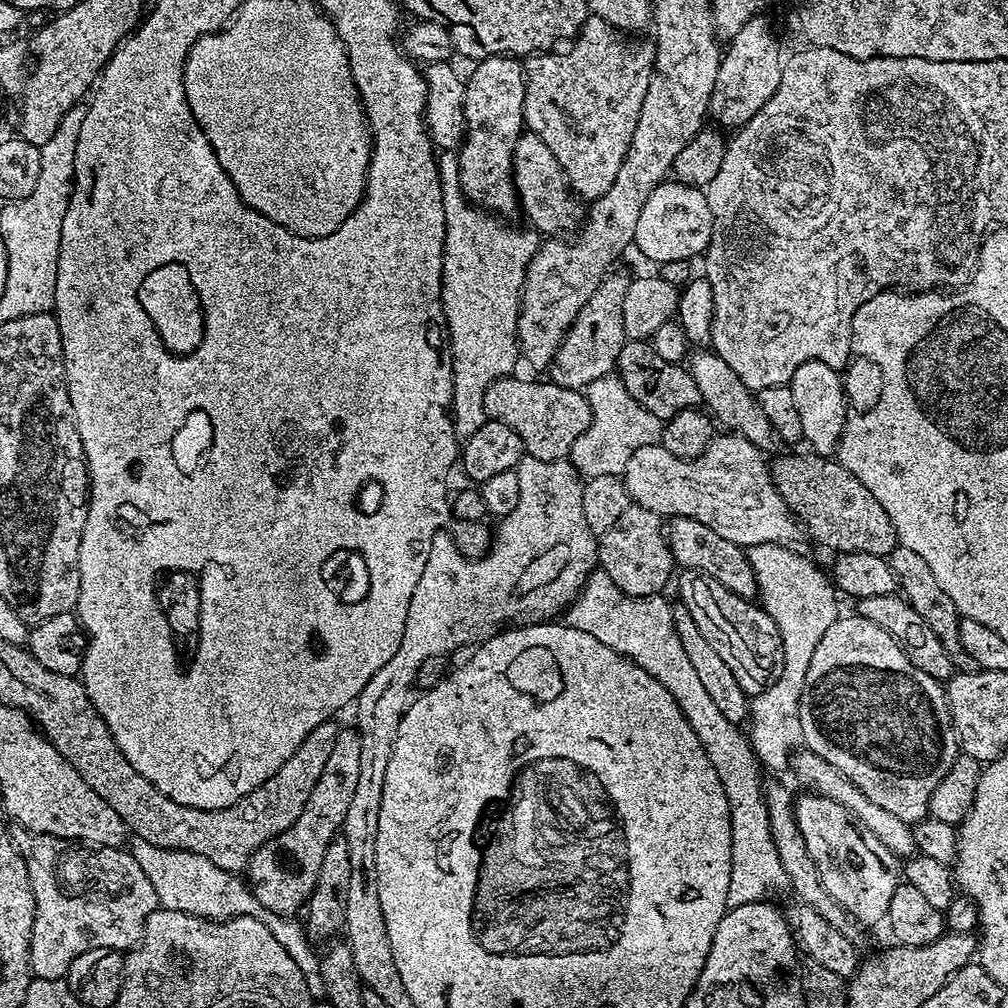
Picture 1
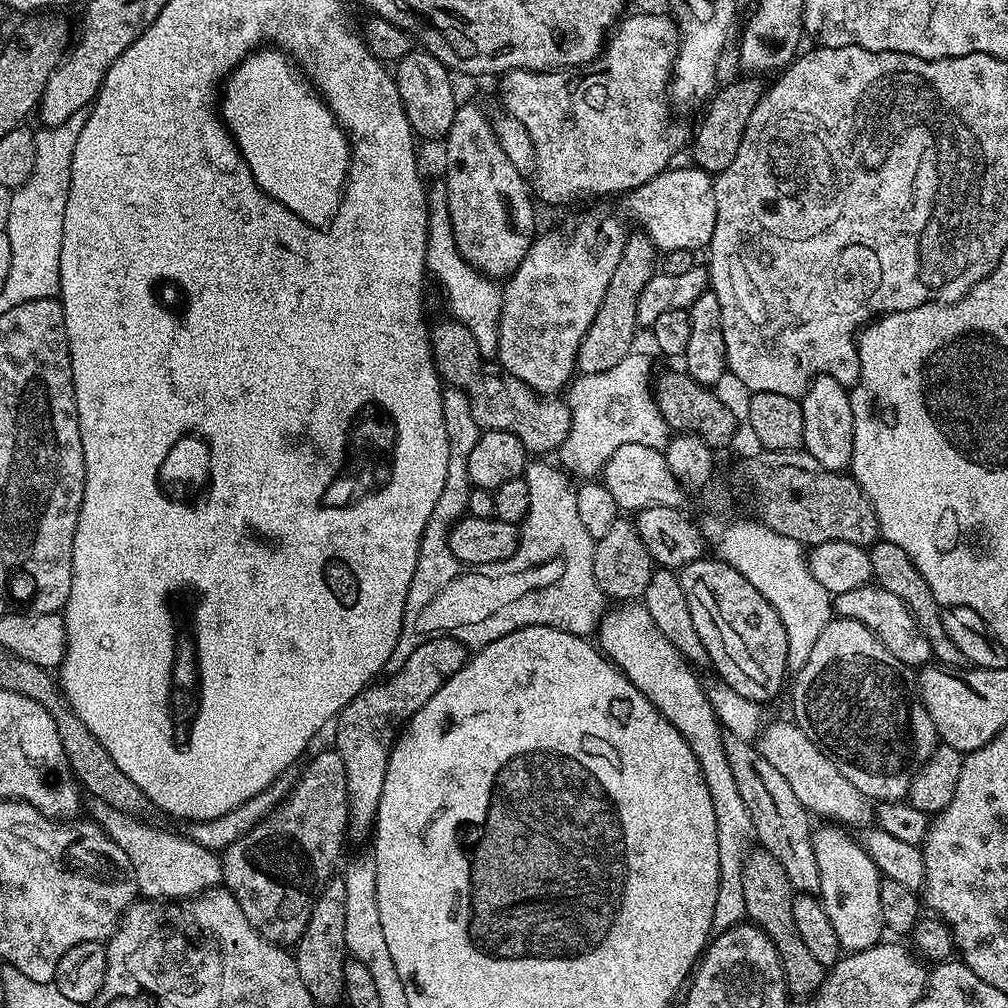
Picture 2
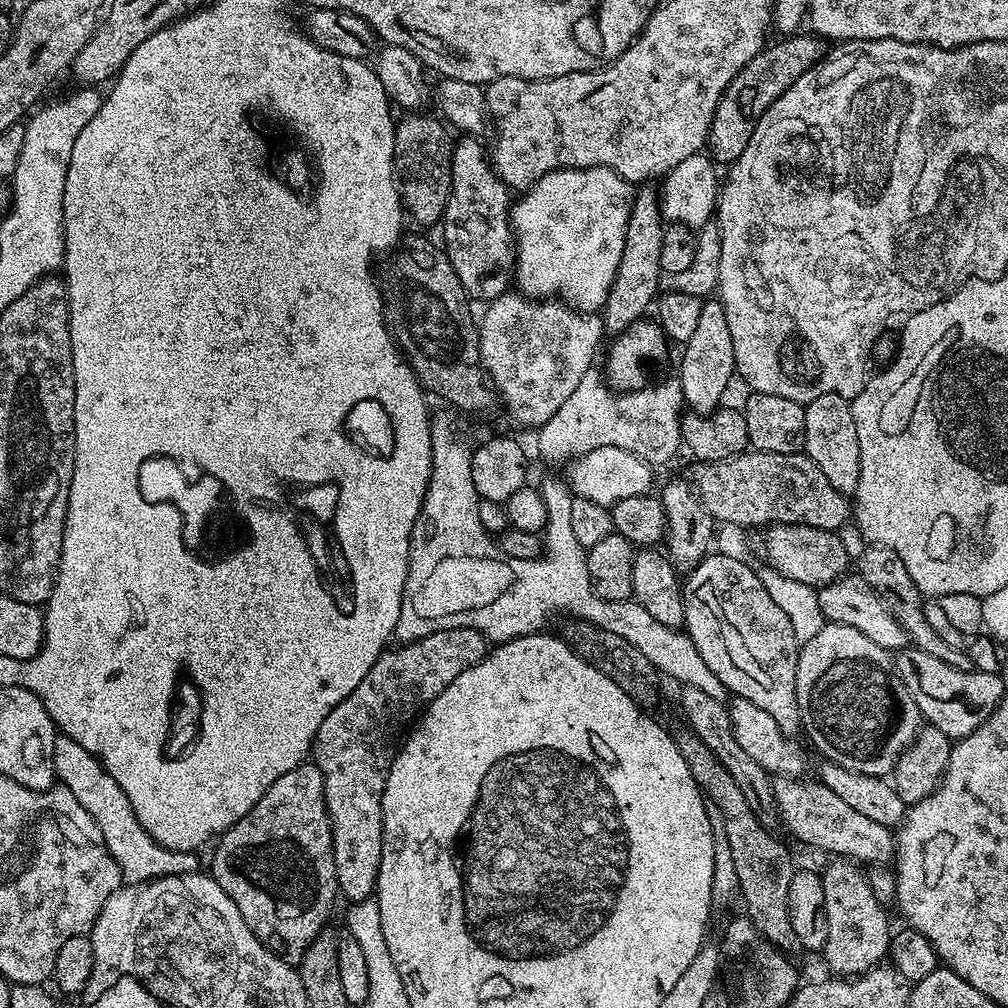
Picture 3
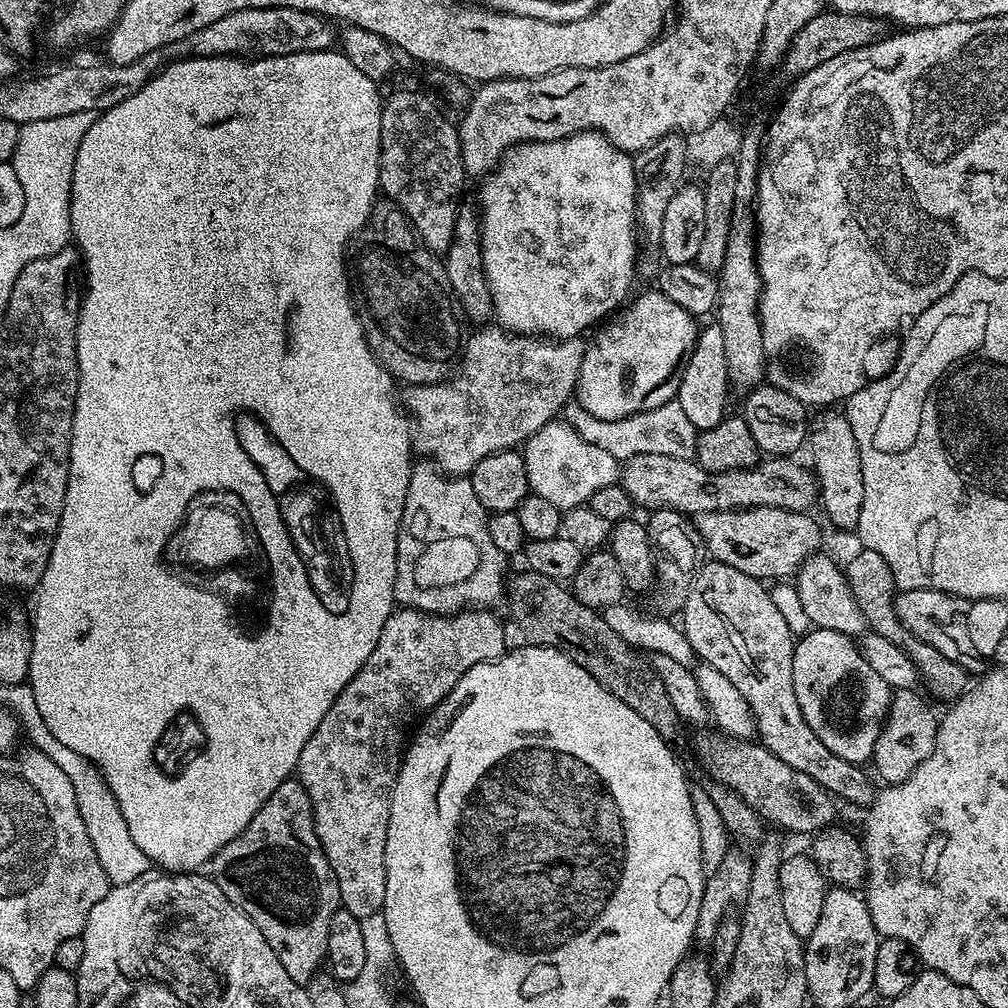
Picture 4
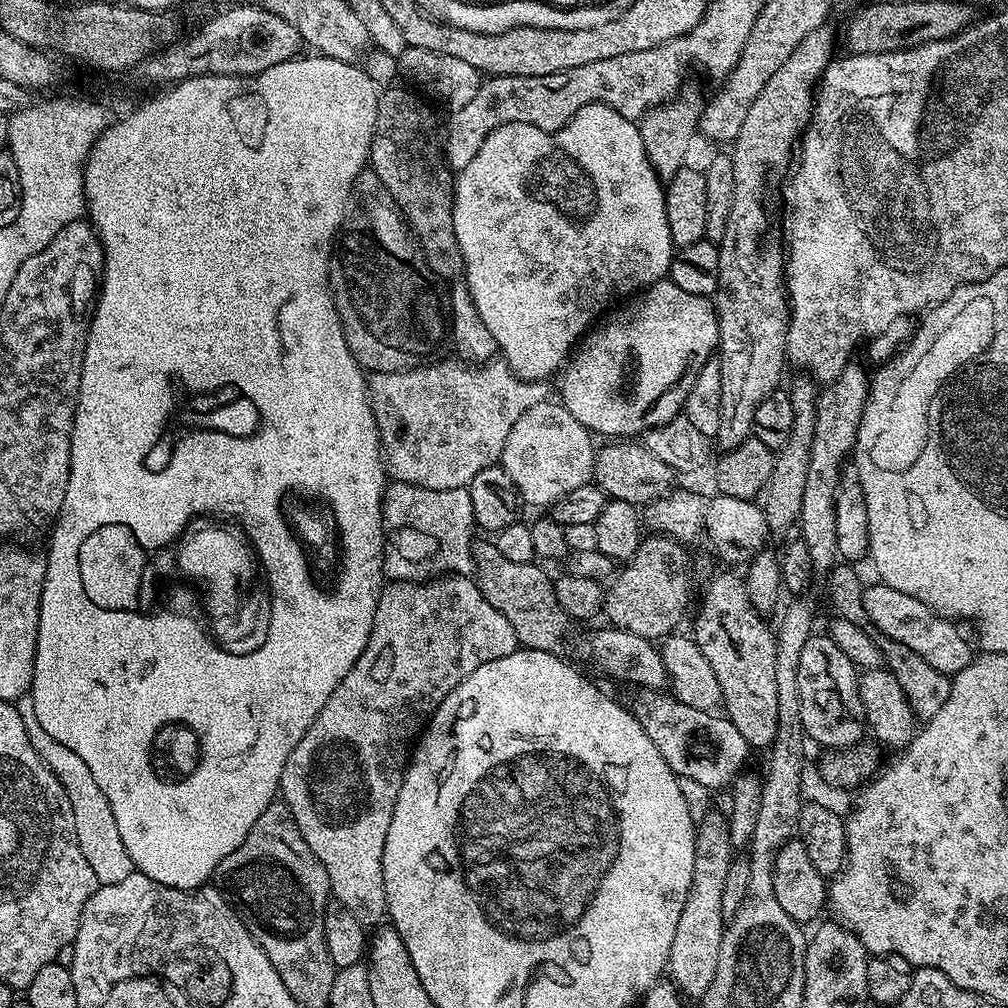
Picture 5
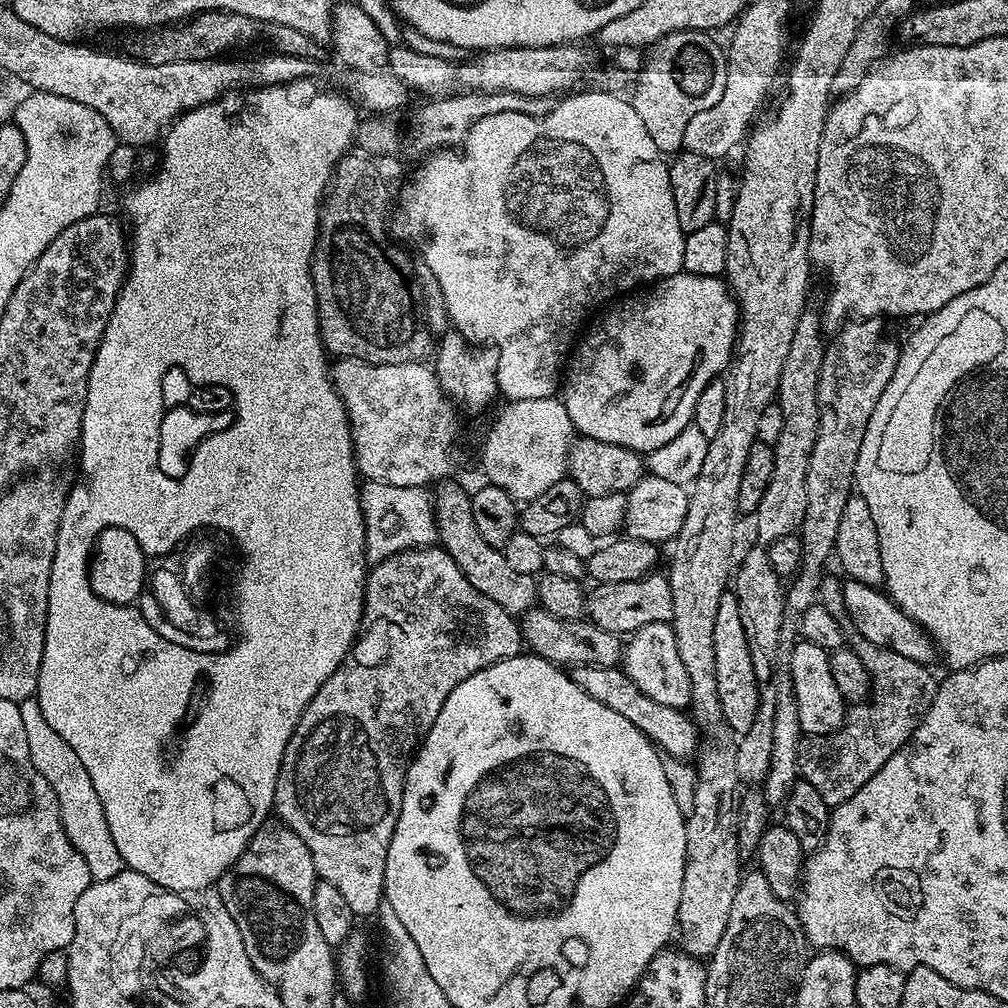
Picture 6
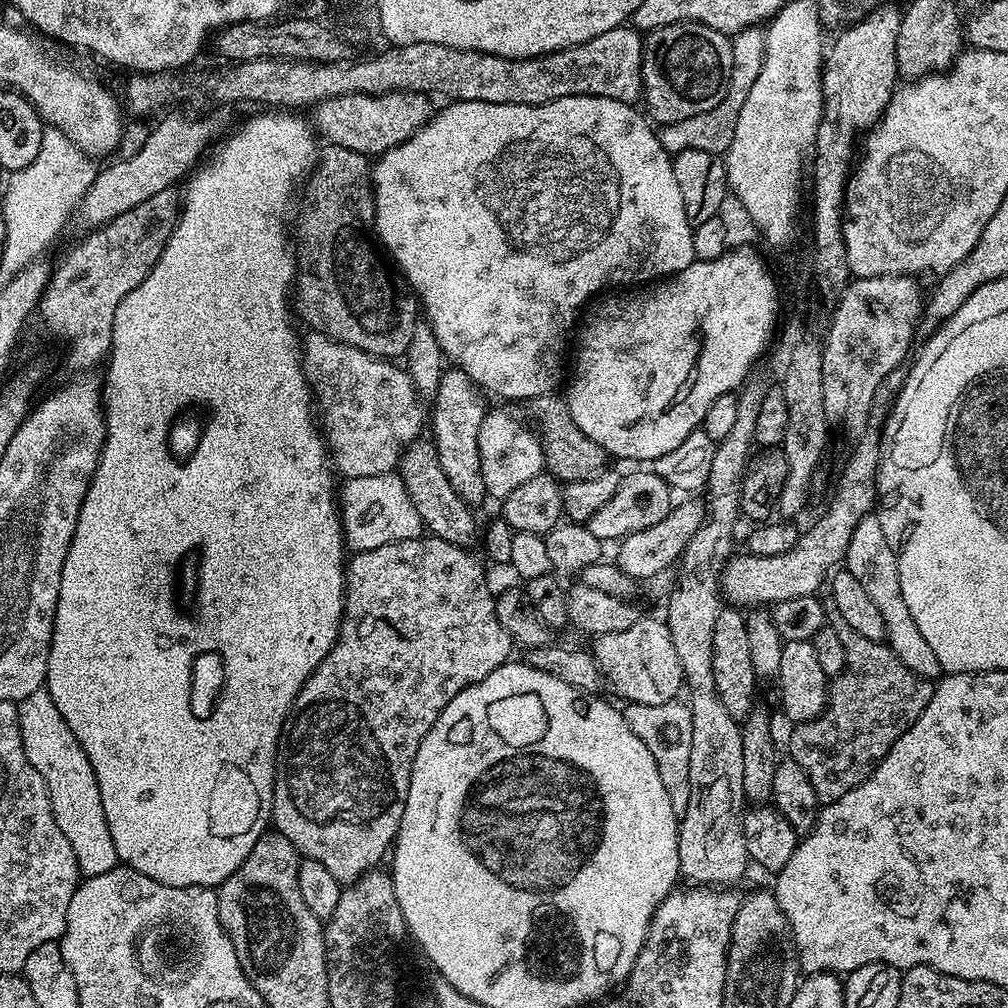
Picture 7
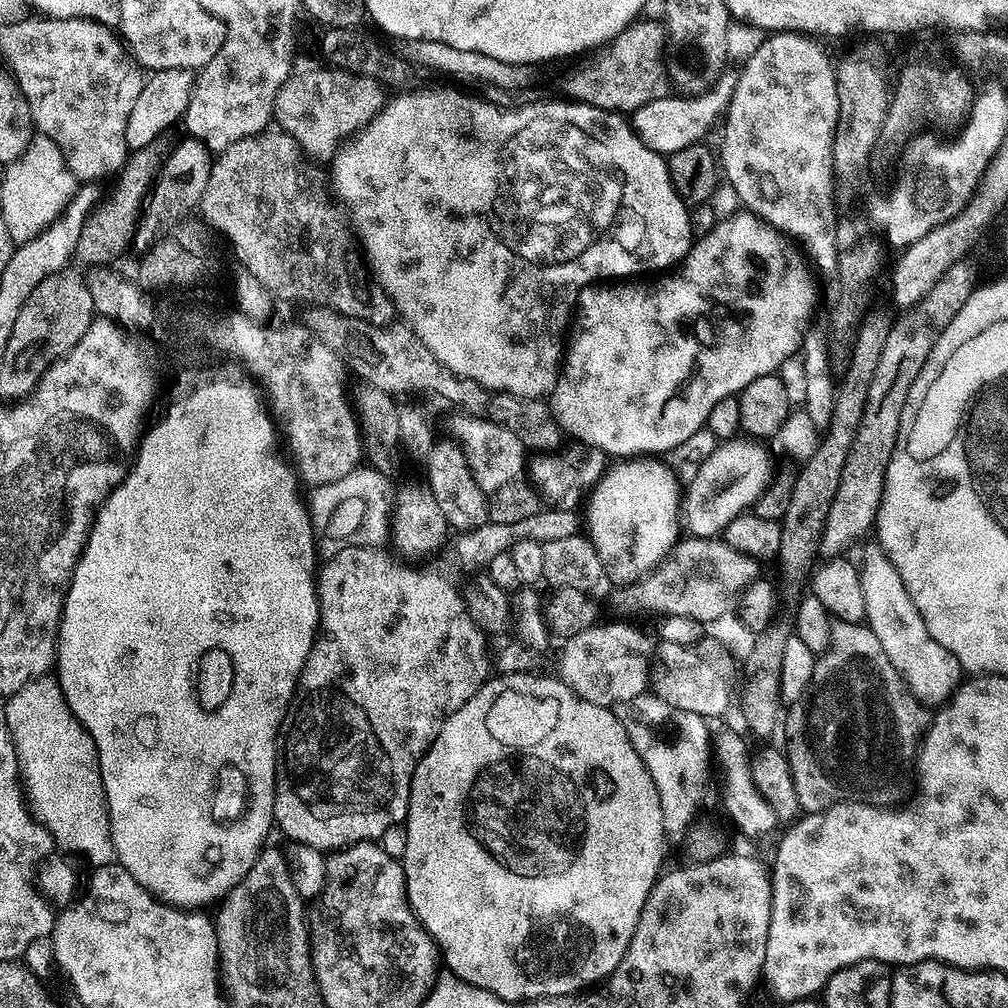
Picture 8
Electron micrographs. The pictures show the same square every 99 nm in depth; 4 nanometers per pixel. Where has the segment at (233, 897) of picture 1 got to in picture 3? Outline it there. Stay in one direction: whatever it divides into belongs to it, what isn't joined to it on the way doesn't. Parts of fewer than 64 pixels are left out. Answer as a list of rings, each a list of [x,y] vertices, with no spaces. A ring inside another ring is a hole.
[[[57,735],[54,742],[54,754],[52,755],[52,770],[55,779],[63,787],[78,798],[82,810],[94,818],[98,830],[102,830],[104,844],[108,853],[118,862],[121,877],[128,884],[145,884],[147,880],[157,880],[163,876],[180,876],[183,872],[197,871],[198,858],[196,852],[175,852],[169,848],[162,847],[138,822],[134,810],[130,806],[130,798],[114,782],[107,769],[100,763],[97,757],[91,755],[78,742],[74,742],[68,736]]]

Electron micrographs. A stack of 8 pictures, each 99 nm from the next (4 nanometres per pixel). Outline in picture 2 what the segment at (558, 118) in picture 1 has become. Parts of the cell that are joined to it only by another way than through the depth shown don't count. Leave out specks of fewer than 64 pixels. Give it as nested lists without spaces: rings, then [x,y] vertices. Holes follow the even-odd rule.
[[[636,12],[633,16],[625,15],[617,23],[604,51],[589,64],[551,72],[511,68],[499,77],[503,111],[518,118],[534,142],[534,192],[539,199],[541,196],[548,204],[568,204],[582,196],[628,194],[673,163],[672,155],[686,144],[683,130],[668,121],[672,67],[679,45],[680,29],[671,15]]]

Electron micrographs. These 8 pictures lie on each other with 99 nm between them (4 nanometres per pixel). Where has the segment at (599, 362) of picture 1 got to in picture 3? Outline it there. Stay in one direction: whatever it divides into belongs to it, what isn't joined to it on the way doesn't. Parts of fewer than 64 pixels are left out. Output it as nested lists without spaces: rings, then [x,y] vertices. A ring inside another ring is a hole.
[[[652,182],[641,183],[632,198],[630,218],[626,222],[626,242],[622,246],[622,262],[618,264],[614,286],[610,288],[602,309],[604,330],[608,334],[625,332],[635,320],[641,319],[647,313],[644,312],[647,308],[649,311],[653,307],[661,291],[662,234],[666,221],[662,211],[662,192],[654,185]]]

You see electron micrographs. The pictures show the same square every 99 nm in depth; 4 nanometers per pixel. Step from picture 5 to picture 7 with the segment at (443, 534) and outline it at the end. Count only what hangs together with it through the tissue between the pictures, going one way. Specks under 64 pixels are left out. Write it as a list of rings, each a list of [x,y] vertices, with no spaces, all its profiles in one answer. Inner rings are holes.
[[[391,472],[353,480],[345,479],[338,488],[338,507],[340,524],[344,527],[344,539],[353,553],[374,550],[378,546],[397,544],[403,540],[413,540],[422,532],[418,510],[414,510],[414,502],[410,502],[410,494],[406,494],[406,486],[400,481],[399,475]]]

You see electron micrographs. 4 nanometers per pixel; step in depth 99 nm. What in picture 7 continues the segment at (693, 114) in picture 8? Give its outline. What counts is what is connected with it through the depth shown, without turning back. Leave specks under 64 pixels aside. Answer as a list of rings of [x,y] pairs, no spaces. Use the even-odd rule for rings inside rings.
[[[757,26],[735,33],[732,41],[732,77],[726,98],[714,106],[714,110],[706,110],[702,114],[694,114],[694,118],[682,118],[682,122],[663,125],[659,129],[660,145],[670,154],[682,150],[706,150],[723,154],[728,151],[734,138],[734,126],[738,122],[738,114],[742,110],[742,102],[746,102],[746,94],[750,94],[750,86],[754,86],[754,78],[758,78],[758,70],[762,70],[764,57],[765,29]]]

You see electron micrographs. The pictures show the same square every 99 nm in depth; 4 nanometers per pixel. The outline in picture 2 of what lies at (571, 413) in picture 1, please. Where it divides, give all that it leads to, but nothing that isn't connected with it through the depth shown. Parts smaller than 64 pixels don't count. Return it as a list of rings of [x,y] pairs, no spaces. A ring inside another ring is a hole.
[[[444,318],[440,324],[440,336],[433,335],[431,341],[436,372],[445,385],[464,391],[472,417],[479,428],[490,432],[502,430],[506,434],[514,434],[529,454],[555,453],[560,449],[566,434],[570,434],[572,421],[570,410],[563,399],[552,394],[535,392],[518,378],[503,376],[499,371],[487,372],[484,369],[486,360],[478,350],[478,342],[470,334],[470,330],[466,330],[466,326],[457,324],[451,318]]]

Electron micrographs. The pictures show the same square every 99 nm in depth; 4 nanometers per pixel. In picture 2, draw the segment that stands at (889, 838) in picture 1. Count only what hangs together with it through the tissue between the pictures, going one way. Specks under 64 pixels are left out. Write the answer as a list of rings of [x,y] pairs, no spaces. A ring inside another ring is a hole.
[[[788,719],[770,728],[759,737],[760,754],[786,778],[787,784],[794,790],[795,797],[807,812],[816,816],[833,816],[836,819],[833,821],[846,826],[868,826],[873,823],[873,805],[858,790],[858,786],[854,786],[854,782],[850,782],[850,778],[846,778],[846,774],[842,774],[842,770],[834,766],[832,759],[818,746],[814,746],[810,738],[806,738],[806,734],[798,725]]]

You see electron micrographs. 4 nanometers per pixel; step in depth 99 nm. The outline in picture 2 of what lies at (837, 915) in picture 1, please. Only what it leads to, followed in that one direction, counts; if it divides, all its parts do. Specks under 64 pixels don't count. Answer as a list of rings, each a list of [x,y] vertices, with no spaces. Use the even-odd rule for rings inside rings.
[[[731,738],[725,739],[723,744],[725,765],[731,770],[738,792],[750,810],[753,833],[757,842],[759,840],[761,843],[761,849],[773,854],[782,863],[793,891],[803,895],[817,895],[821,888],[821,874],[812,844],[810,813],[795,797],[786,778],[766,758],[762,758],[759,747],[747,740]]]

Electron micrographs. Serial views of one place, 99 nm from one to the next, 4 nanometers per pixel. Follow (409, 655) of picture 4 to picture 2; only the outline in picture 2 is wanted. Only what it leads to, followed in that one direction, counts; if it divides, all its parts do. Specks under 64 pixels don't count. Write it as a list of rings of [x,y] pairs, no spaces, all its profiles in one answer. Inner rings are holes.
[[[449,636],[428,640],[418,646],[410,658],[406,658],[403,668],[387,677],[389,680],[381,679],[369,684],[344,707],[334,724],[334,748],[346,766],[351,835],[364,836],[367,832],[369,835],[375,825],[378,802],[382,798],[382,782],[386,782],[386,766],[398,733],[415,712],[422,710],[422,706],[426,706],[426,702],[438,694],[450,677],[462,670],[469,659],[469,649],[462,642],[451,640]]]

